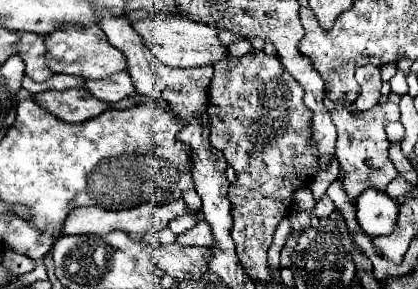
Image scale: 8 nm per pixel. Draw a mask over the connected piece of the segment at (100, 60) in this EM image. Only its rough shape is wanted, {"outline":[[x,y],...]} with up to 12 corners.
{"outline":[[98,25],[46,37],[50,69],[106,79],[128,69]]}

